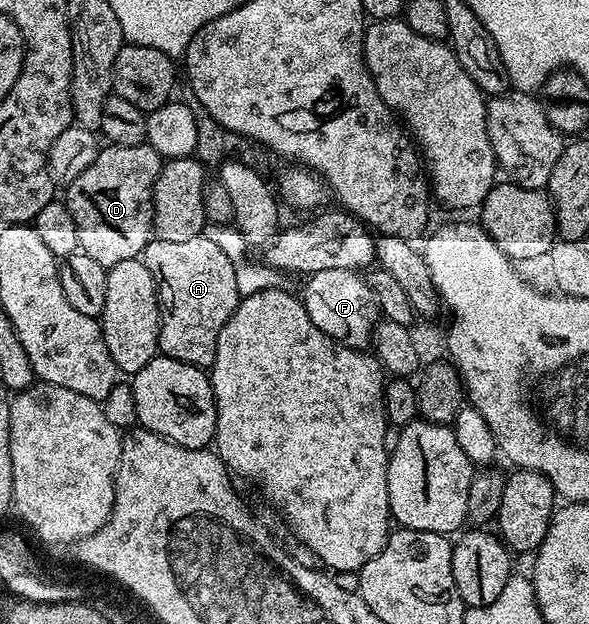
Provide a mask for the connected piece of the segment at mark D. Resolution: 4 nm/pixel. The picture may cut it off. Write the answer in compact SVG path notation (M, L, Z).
M147 144L105 145L100 155L66 187L66 205L78 228L80 250L105 268L140 258L154 237L152 189L160 175L162 157Z

